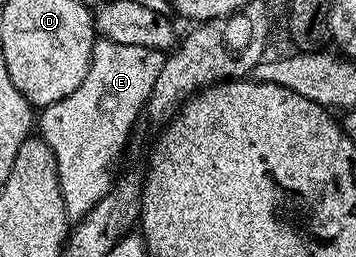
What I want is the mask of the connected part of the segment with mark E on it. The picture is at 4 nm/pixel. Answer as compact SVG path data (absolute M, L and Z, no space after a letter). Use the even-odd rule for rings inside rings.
M103 38L97 39L92 48L92 59L88 73L82 80L81 85L68 97L64 97L60 101L54 102L52 105L44 106L39 113L38 132L44 143L50 146L50 150L56 159L56 165L58 166L58 182L60 183L60 189L62 190L62 202L66 206L66 214L68 215L69 221L80 221L80 219L82 219L101 198L107 195L109 189L113 187L114 177L112 178L112 171L115 170L116 163L119 162L120 155L124 152L124 142L127 140L128 134L136 120L136 115L138 115L139 112L142 112L142 109L148 103L148 96L151 94L151 91L154 90L154 82L158 77L161 63L161 53L154 49L146 49L136 45L119 45L118 42L112 42Z

